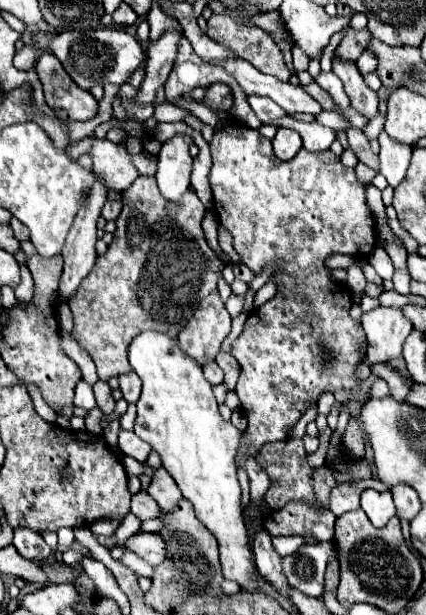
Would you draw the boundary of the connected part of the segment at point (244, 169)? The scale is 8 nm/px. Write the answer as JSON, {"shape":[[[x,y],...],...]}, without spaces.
{"shape":[[[229,121],[225,127],[215,131],[209,145],[213,157],[209,183],[213,189],[215,213],[219,217],[219,223],[231,231],[235,251],[255,273],[259,273],[271,261],[279,265],[279,271],[273,275],[273,279],[277,281],[277,295],[249,315],[243,333],[231,347],[231,355],[241,365],[241,375],[235,391],[249,421],[241,437],[235,463],[237,467],[243,467],[247,471],[250,498],[260,507],[263,517],[267,518],[272,511],[263,502],[263,497],[271,481],[255,459],[259,449],[265,443],[287,439],[293,425],[305,413],[307,403],[317,401],[323,391],[335,393],[339,389],[347,389],[357,393],[359,389],[359,381],[355,379],[353,371],[361,361],[365,331],[357,327],[349,317],[349,309],[353,303],[351,291],[347,289],[347,285],[331,281],[329,269],[323,261],[331,253],[359,255],[361,249],[365,249],[365,255],[369,255],[377,245],[375,221],[365,199],[369,185],[359,181],[355,169],[347,169],[333,151],[309,153],[307,149],[301,149],[301,153],[297,153],[291,163],[283,163],[281,159],[277,161],[269,139],[265,139],[257,129],[251,129],[237,121]]]}

